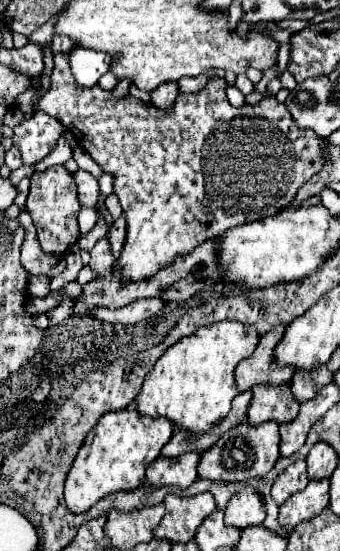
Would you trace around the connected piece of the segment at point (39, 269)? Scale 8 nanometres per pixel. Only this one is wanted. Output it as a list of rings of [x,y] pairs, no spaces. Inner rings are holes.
[[[26,211],[18,219],[20,219],[22,227],[26,229],[26,237],[24,237],[24,243],[22,243],[22,265],[24,265],[24,269],[30,275],[42,275],[42,273],[48,275],[48,277],[60,275],[66,269],[64,257],[58,263],[56,257],[50,257],[46,253],[42,253],[42,249],[38,245],[38,239],[34,235],[32,219],[30,219],[30,215]]]

